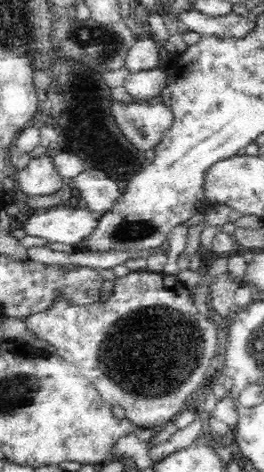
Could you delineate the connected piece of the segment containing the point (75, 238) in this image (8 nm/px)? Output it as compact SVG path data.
M67 205L38 209L19 224L27 235L77 247L95 231L97 223L89 208Z

